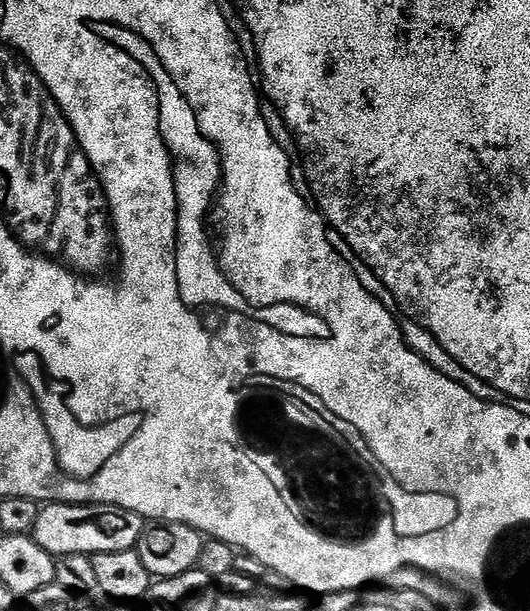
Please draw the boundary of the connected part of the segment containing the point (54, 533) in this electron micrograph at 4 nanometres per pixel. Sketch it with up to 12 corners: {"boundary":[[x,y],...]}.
{"boundary":[[51,502],[32,537],[44,552],[135,549],[147,524],[128,508]]}

